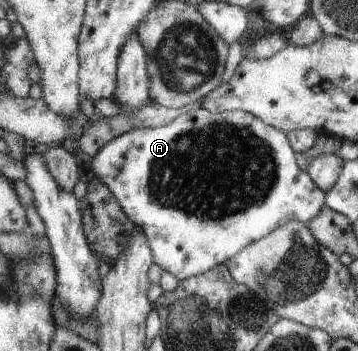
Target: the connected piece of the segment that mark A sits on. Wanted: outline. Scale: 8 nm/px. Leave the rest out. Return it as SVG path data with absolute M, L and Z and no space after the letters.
M199 108L182 113L167 126L133 128L113 138L100 148L91 160L90 170L103 184L111 188L113 194L120 200L123 210L126 210L127 216L147 234L151 250L153 250L153 256L155 256L155 264L159 265L162 270L170 272L179 282L192 276L205 274L211 268L227 263L233 256L237 256L243 248L247 248L249 244L269 236L273 230L285 226L287 222L296 220L308 223L309 220L321 214L321 210L323 210L327 200L326 192L317 186L317 183L308 172L301 170L301 165L297 162L297 152L293 150L293 146L291 146L291 142L287 138L287 133L267 124L259 116L241 110L214 113L205 108Z

